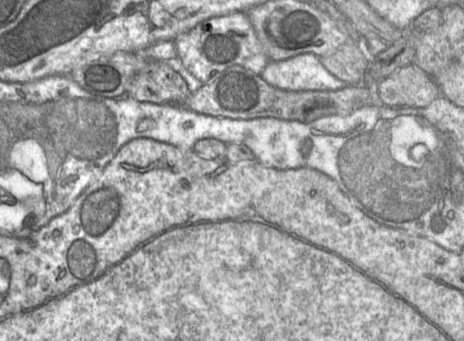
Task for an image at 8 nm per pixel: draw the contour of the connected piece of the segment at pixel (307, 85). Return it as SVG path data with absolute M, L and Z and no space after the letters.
M311 53L270 61L260 77L269 85L286 91L335 91L349 86L329 73L320 58Z

